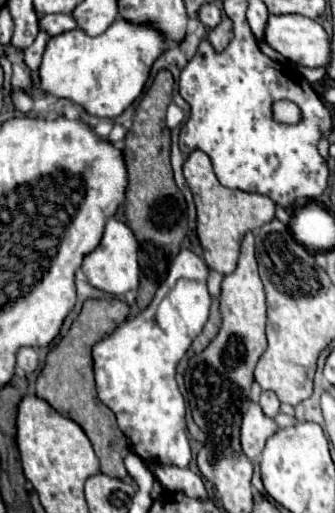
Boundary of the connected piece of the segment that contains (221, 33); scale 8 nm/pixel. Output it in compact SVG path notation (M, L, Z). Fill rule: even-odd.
M223 16L221 24L209 32L209 42L213 44L213 48L223 50L223 48L229 44L229 40L231 40L231 36L233 36L231 26L233 26L233 22L231 22L227 16Z

